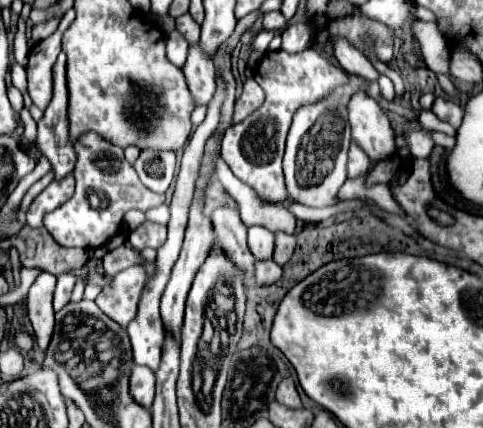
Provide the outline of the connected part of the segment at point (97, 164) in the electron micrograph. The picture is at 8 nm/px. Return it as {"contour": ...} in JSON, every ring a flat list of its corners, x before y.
{"contour":[[84,134,74,146,78,154,74,168,76,192,66,204,44,214,42,218,46,230,54,236,58,246,94,250,98,246,104,246,114,234,120,232,124,214,128,210,146,212,154,206,164,204,166,196,148,190,140,182,136,170,126,162,122,148,106,142,104,138,98,138,98,134]]}

